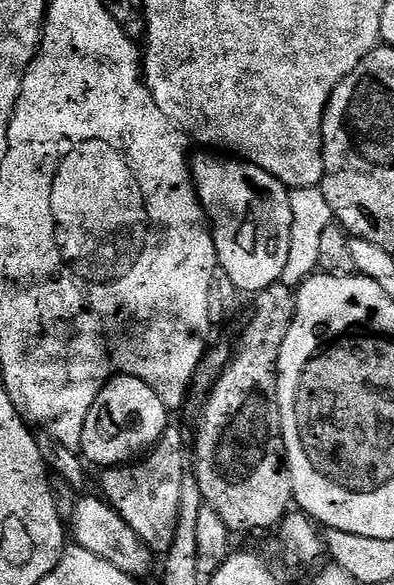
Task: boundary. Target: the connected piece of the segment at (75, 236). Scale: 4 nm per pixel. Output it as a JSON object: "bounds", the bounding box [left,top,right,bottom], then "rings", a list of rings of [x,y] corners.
{"bounds":[49,144,155,286],"rings":[[[87,144],[87,146],[75,146],[69,150],[69,154],[65,154],[65,158],[59,162],[59,166],[55,166],[55,172],[53,172],[53,178],[51,178],[51,190],[49,190],[49,212],[51,212],[51,238],[53,238],[53,246],[55,246],[55,252],[63,264],[63,270],[69,272],[69,274],[75,274],[77,278],[89,282],[89,286],[113,286],[113,284],[119,284],[123,282],[141,262],[145,250],[147,250],[147,244],[149,240],[155,238],[153,234],[153,210],[149,206],[149,196],[145,194],[145,190],[139,190],[137,182],[133,180],[131,172],[127,170],[125,164],[131,164],[131,162],[123,162],[125,158],[129,158],[131,152],[127,148],[127,144]]]}

